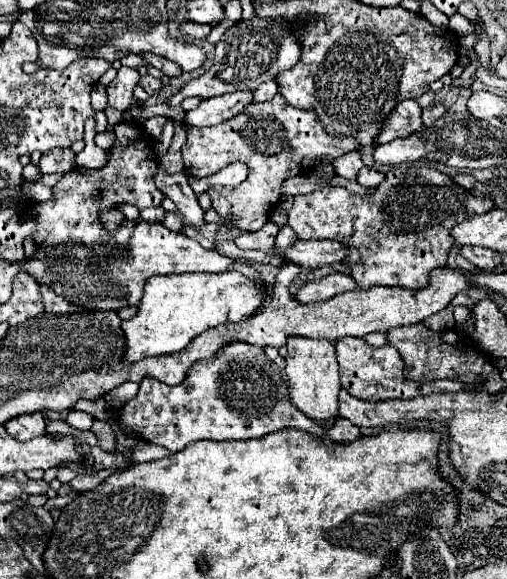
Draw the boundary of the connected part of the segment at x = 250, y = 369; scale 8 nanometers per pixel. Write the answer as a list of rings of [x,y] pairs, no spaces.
[[[230,343],[208,361],[198,361],[176,387],[146,377],[138,395],[118,413],[122,423],[138,437],[166,447],[170,453],[200,439],[254,439],[286,427],[324,439],[324,429],[290,403],[288,385],[282,381],[278,365],[268,361],[264,349],[248,343]]]

